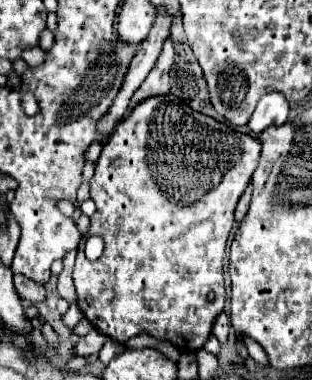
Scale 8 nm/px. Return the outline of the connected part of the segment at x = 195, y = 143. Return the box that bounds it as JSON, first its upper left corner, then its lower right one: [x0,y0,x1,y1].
[73,96,261,352]

